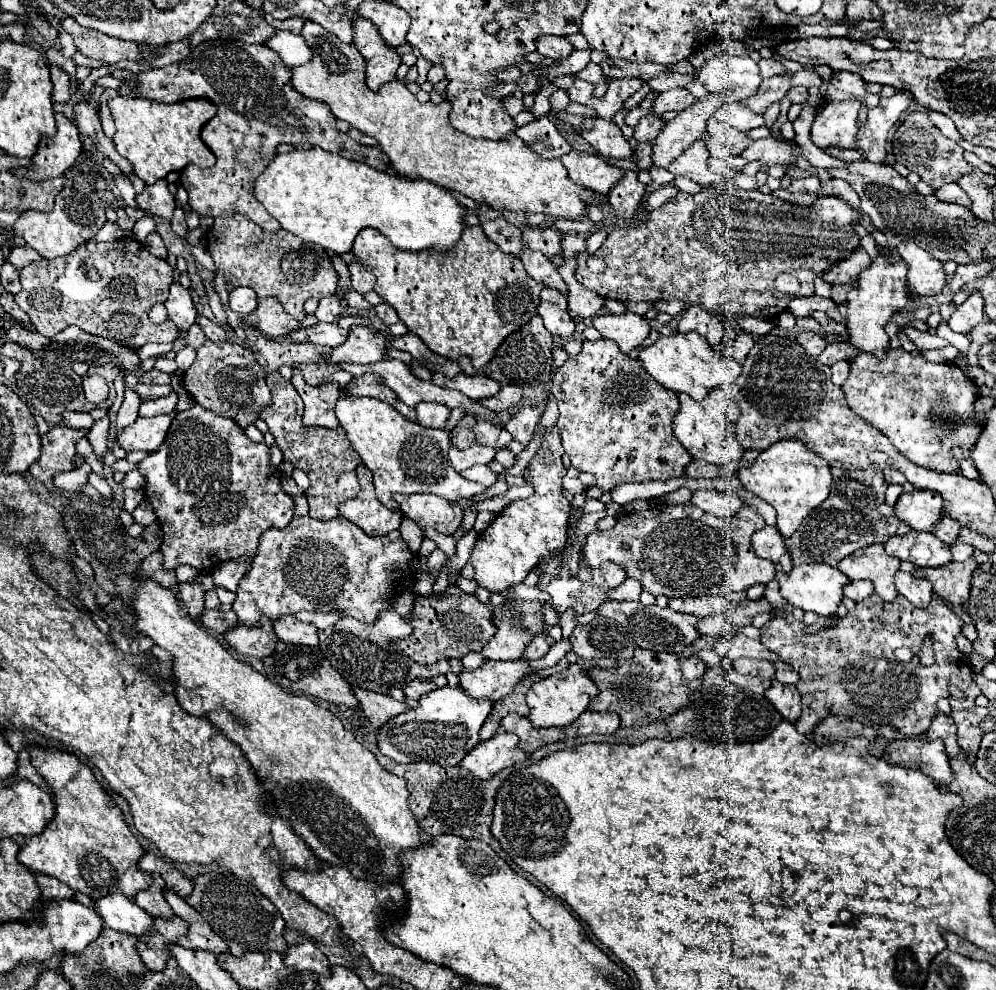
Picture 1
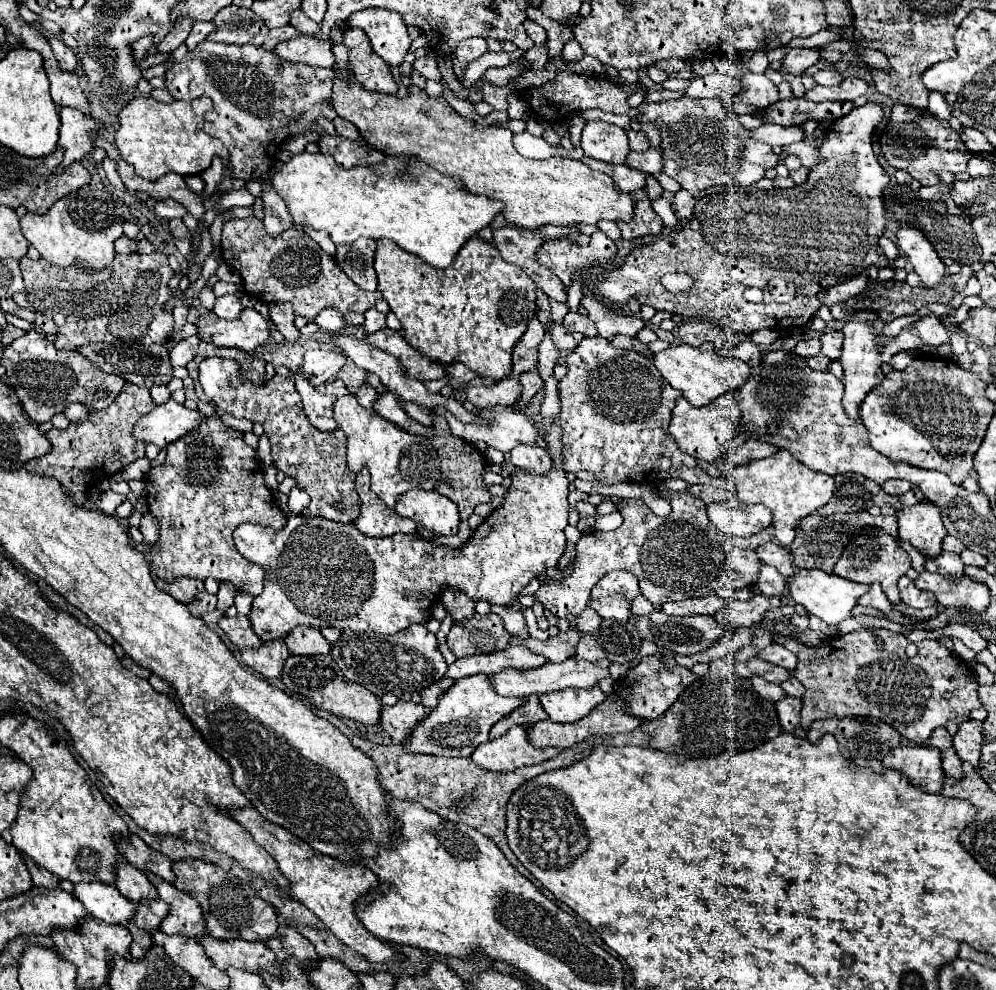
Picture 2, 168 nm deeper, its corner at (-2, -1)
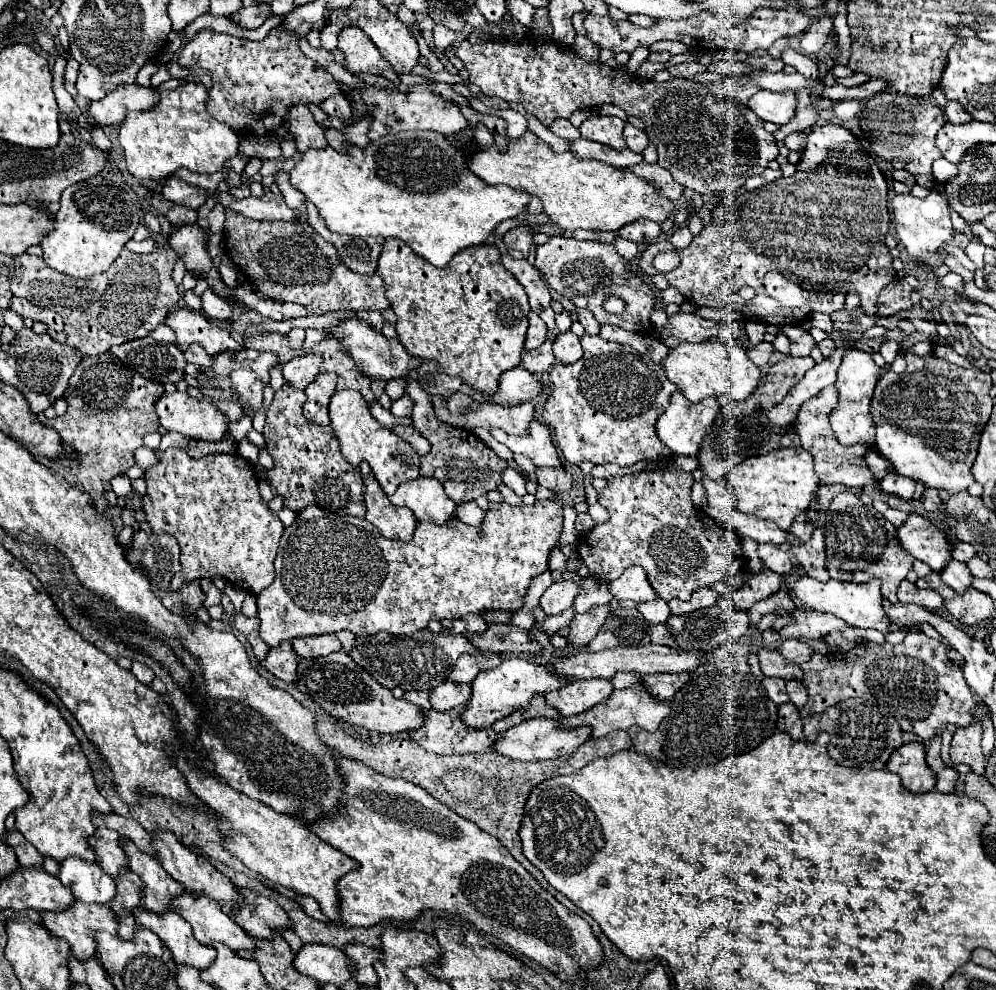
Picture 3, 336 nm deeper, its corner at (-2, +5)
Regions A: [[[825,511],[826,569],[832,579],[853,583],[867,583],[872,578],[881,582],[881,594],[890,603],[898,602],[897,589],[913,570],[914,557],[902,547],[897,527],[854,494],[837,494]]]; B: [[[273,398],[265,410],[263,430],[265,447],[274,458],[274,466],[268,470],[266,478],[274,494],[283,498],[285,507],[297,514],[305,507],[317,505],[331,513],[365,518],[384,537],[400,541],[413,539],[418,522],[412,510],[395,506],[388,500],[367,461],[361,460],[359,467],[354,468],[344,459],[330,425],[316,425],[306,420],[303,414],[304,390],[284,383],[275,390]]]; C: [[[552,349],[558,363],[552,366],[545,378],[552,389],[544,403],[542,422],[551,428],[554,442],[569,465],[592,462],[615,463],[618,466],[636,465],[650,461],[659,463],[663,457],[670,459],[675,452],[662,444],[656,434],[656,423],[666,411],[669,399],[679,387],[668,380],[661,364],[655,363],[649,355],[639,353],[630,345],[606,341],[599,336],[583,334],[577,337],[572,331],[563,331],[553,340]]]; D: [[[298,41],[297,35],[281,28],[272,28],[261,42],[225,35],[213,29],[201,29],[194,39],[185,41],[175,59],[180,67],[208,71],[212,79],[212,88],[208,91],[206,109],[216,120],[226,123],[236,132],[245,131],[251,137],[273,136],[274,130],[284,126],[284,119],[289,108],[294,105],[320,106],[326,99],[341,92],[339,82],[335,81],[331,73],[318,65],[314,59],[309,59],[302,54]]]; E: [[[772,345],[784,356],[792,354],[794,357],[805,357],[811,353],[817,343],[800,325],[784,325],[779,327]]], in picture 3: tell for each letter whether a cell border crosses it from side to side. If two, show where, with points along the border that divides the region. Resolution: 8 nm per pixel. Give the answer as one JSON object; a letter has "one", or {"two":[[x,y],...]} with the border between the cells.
{"A":"one","B":{"two":[[359,467],[361,480],[364,485],[365,517]]},"C":{"two":[[580,338],[581,356],[573,362],[558,362]]},"D":"one","E":{"two":[[779,330],[782,331],[789,341],[788,348],[790,353]]}}

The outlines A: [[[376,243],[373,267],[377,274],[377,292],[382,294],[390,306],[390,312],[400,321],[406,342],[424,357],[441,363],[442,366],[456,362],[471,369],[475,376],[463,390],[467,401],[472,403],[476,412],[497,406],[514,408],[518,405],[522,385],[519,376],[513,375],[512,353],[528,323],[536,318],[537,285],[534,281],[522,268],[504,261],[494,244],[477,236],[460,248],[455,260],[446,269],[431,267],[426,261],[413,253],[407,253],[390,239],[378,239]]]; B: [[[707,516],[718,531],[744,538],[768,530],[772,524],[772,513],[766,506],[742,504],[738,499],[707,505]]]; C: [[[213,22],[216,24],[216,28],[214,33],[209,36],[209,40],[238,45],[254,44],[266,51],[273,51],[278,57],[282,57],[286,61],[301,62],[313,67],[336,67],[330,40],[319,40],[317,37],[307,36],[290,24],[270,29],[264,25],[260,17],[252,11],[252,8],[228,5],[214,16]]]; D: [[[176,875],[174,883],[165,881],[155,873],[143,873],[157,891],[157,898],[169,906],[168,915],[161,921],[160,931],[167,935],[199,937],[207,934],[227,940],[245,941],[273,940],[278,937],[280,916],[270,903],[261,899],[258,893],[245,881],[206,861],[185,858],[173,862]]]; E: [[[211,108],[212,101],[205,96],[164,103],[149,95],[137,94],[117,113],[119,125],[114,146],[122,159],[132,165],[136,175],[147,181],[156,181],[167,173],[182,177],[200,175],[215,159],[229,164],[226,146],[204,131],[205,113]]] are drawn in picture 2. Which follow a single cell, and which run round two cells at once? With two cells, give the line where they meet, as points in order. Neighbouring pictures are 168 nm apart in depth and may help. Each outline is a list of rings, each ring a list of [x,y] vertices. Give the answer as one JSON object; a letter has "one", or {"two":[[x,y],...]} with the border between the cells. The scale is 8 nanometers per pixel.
{"A":{"two":[[512,374],[490,385],[487,385],[479,376],[475,376]]},"B":"one","C":{"two":[[304,35],[302,34],[280,42],[273,49],[273,52]]},"D":{"two":[[173,884],[190,894],[198,903],[207,933]]},"E":"one"}

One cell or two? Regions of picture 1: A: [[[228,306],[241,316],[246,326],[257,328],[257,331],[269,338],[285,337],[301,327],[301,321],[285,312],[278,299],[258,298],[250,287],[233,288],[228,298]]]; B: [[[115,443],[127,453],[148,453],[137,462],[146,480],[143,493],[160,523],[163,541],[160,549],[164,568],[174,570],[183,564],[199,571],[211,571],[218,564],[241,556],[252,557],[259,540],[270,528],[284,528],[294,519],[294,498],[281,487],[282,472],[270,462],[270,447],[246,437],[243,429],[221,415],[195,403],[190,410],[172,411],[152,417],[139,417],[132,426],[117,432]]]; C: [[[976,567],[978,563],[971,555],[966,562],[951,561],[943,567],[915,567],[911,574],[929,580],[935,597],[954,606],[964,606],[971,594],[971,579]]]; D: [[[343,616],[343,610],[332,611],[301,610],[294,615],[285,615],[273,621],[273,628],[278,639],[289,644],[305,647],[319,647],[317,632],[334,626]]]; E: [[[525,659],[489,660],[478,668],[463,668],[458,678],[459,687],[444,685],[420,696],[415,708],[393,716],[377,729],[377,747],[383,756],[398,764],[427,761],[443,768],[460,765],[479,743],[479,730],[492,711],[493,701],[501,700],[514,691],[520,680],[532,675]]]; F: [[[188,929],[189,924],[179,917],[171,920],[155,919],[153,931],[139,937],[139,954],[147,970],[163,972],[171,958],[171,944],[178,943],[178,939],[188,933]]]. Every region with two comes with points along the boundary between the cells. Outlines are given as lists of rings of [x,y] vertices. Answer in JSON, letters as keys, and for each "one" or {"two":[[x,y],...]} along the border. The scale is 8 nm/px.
{"A":{"two":[[257,297],[254,309],[241,318]]},"B":{"two":[[176,412],[172,416],[165,436],[159,446],[148,453]]},"C":"one","D":{"two":[[292,615],[312,623],[319,629]]},"E":{"two":[[458,687],[462,687],[474,697],[484,697],[492,701]]},"F":"one"}

